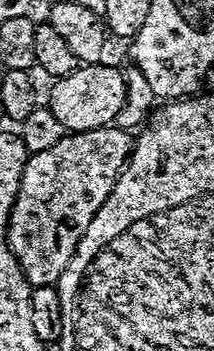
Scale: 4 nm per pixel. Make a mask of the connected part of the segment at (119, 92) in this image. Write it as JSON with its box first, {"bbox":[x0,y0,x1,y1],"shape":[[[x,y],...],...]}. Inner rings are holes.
{"bbox":[49,65,127,131],"shape":[[[80,65],[69,76],[58,79],[51,90],[49,109],[61,120],[64,131],[96,130],[114,123],[115,117],[127,102],[127,79],[124,71],[115,66]]]}

